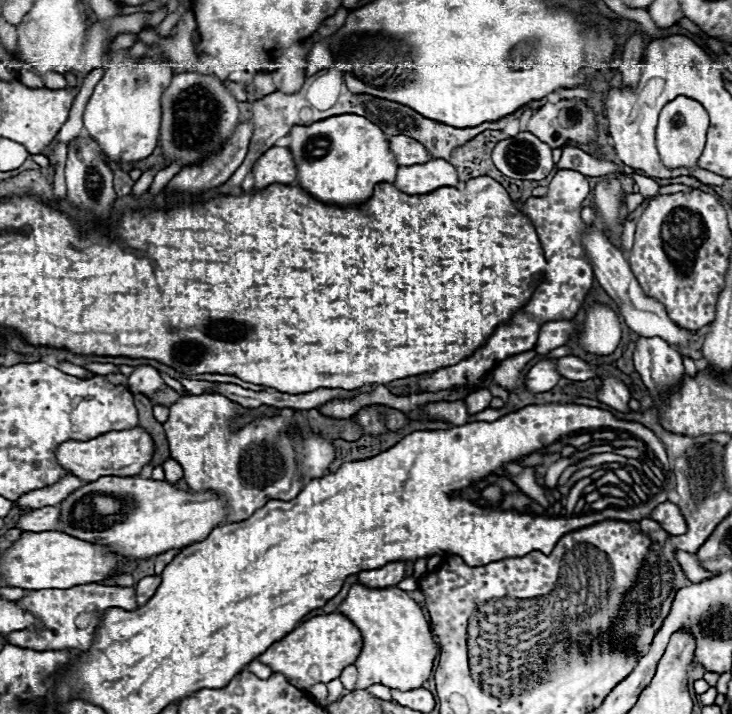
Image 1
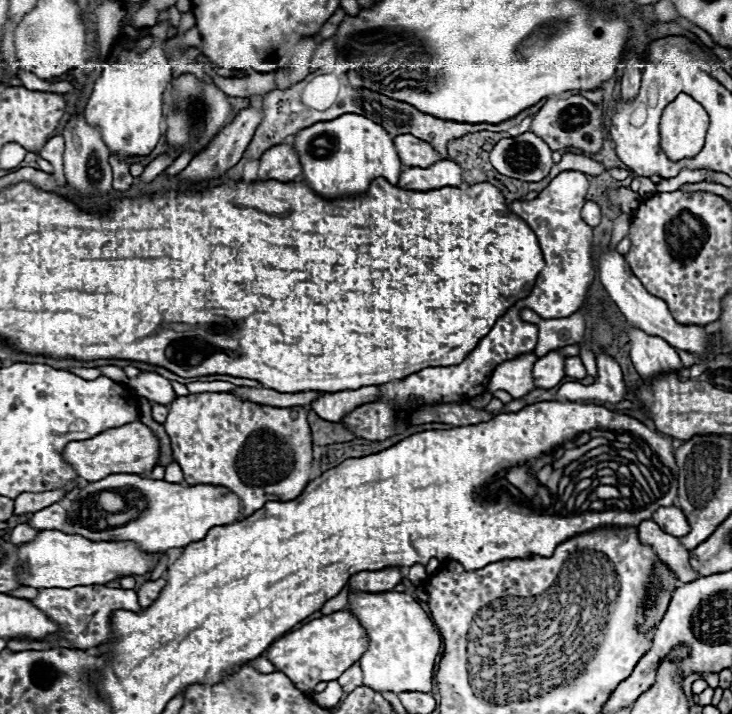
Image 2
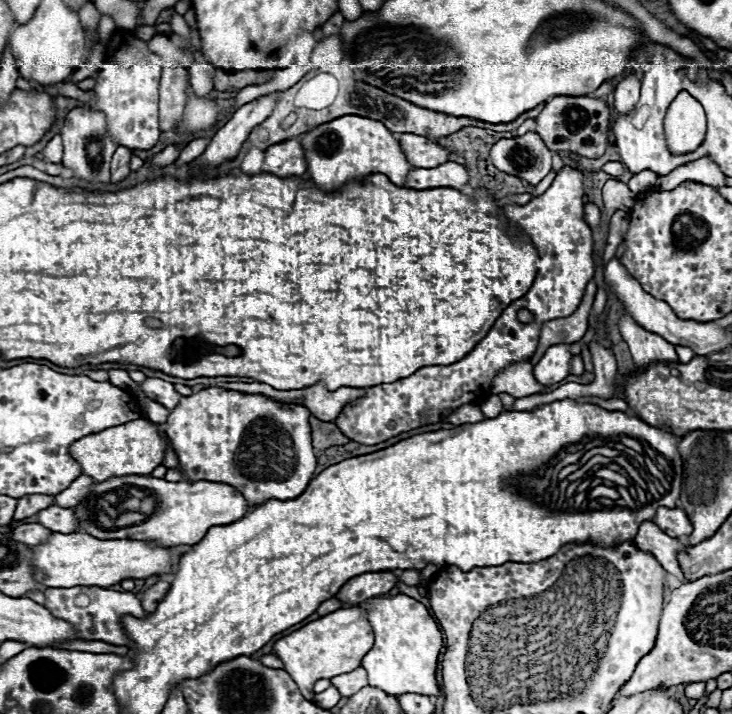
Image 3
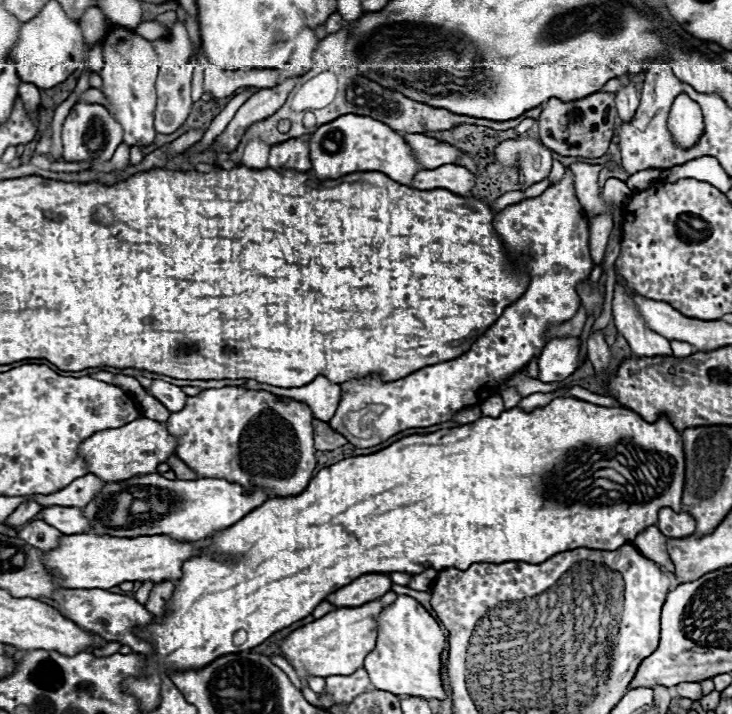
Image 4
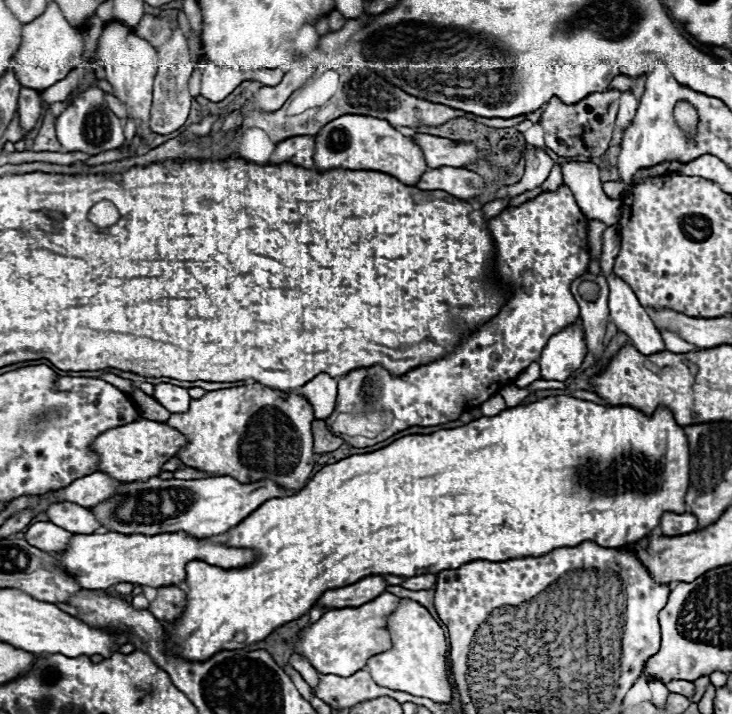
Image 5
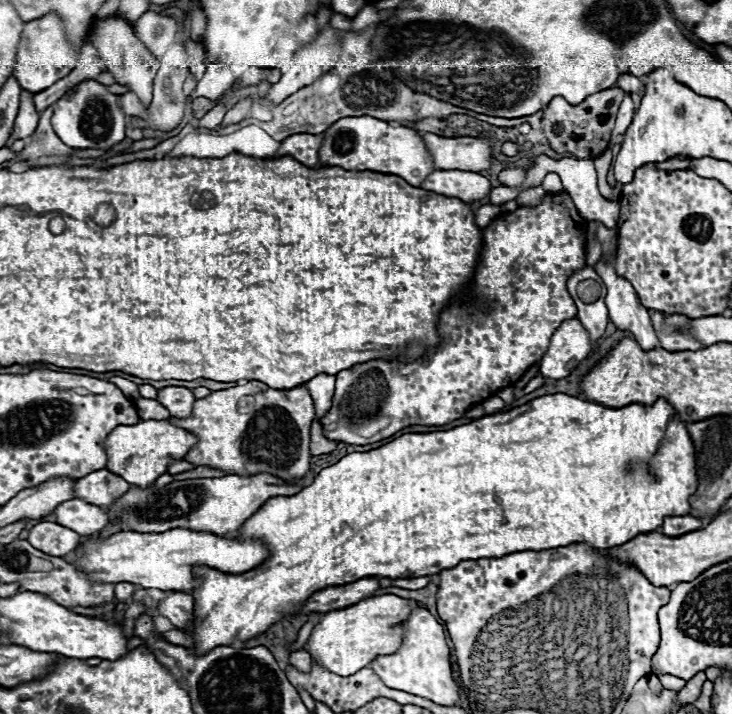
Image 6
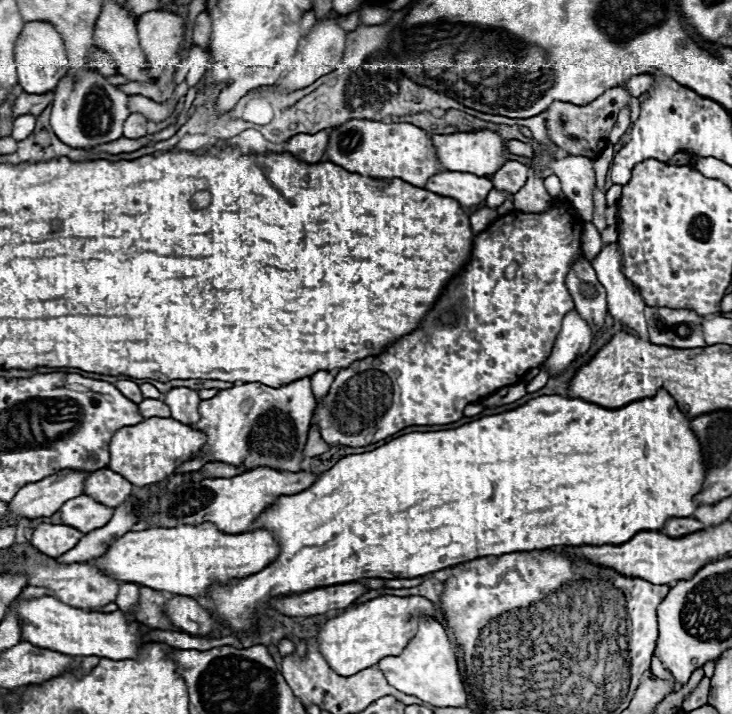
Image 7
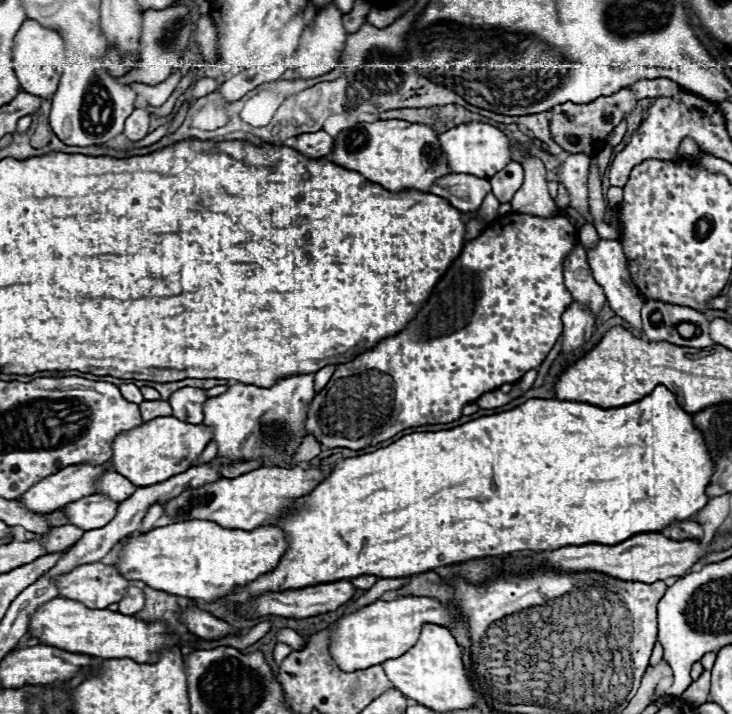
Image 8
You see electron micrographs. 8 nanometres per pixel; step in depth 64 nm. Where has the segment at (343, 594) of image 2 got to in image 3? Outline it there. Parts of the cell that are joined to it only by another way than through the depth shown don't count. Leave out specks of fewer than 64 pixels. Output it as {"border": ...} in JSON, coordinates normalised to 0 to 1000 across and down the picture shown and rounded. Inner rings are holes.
{"border":[[[454,836],[445,842],[443,842],[434,852],[433,859],[437,864],[449,860],[458,854],[469,852],[470,846],[462,840],[459,836]]]}

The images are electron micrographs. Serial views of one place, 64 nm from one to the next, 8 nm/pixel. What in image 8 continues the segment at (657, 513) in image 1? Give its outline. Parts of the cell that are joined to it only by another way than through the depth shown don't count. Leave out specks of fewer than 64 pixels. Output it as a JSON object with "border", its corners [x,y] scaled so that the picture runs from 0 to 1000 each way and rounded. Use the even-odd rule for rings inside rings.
{"border":[[[923,728],[915,734],[915,754],[918,756],[937,756],[937,754],[959,754],[959,734]]]}

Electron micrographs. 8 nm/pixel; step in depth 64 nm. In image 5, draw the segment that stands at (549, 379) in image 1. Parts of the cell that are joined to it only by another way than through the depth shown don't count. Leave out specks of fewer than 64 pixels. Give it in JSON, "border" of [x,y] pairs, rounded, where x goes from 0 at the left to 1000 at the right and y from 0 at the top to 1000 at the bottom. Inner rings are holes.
{"border":[[[776,457],[768,465],[757,468],[740,490],[738,515],[740,532],[765,532],[770,535],[798,504],[801,479],[792,457]]]}

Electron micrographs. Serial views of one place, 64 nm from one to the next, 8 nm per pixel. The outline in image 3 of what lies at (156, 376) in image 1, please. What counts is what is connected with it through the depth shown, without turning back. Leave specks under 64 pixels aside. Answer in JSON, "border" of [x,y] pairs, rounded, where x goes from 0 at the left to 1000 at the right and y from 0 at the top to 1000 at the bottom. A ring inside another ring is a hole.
{"border":[[[199,529],[197,535],[189,538],[191,549],[197,549],[205,560],[227,569],[230,574],[235,574],[243,563],[246,563],[246,552],[238,546],[238,538],[219,532],[219,529]]]}

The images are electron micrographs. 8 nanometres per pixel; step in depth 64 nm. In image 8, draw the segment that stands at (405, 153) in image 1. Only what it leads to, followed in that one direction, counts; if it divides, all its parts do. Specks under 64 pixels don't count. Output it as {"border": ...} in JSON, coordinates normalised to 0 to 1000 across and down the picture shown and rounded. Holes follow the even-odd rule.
{"border":[[[631,174],[598,190],[604,213],[612,224],[617,241],[650,244],[653,249],[672,249],[697,227],[697,199],[694,193],[669,174]]]}

